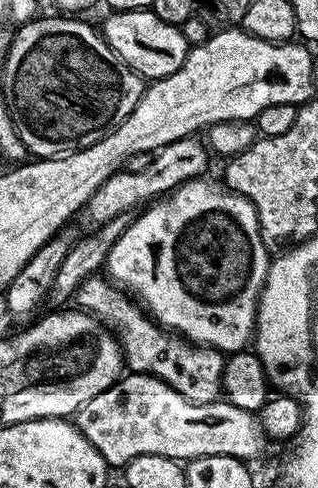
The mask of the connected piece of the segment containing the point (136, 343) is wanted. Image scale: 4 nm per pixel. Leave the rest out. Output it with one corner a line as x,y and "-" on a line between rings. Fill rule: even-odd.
95,276
83,282
78,289
76,302
81,309
94,315
113,333
122,346
125,365
133,373
156,376
164,380
164,384
176,388
180,396
196,404
219,401
223,393
222,373
226,367
226,358
222,351
187,342
181,336
175,337
171,331
159,326
153,318
147,316
143,307
137,301
131,300
127,291
111,282
109,277

